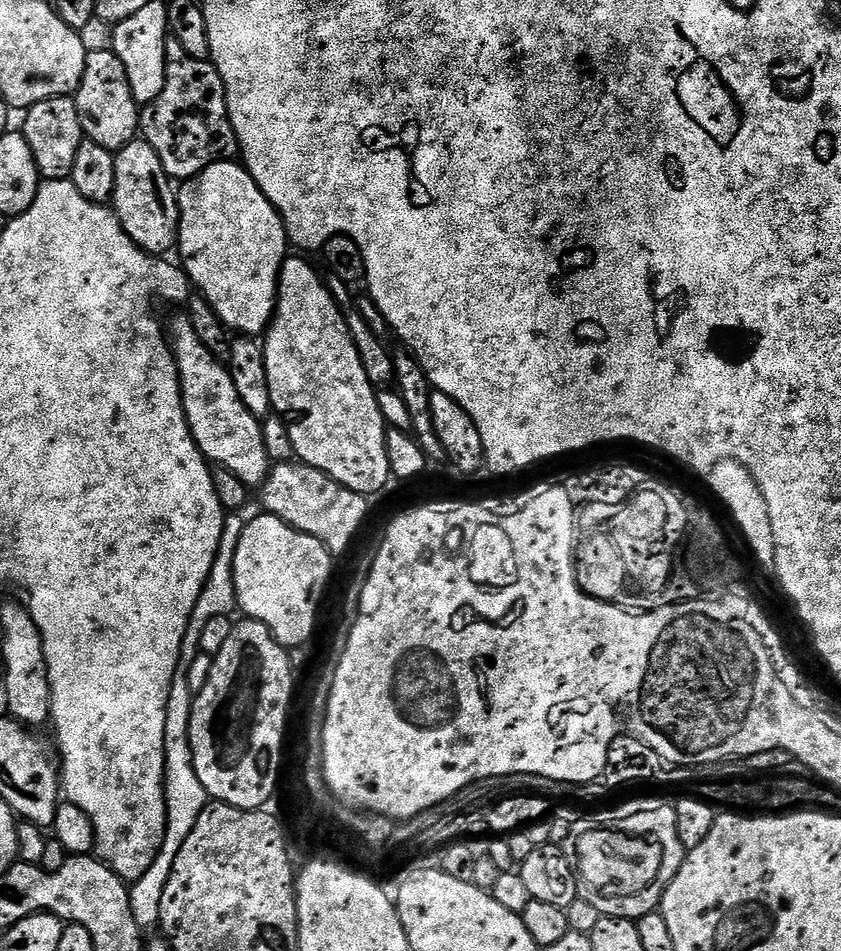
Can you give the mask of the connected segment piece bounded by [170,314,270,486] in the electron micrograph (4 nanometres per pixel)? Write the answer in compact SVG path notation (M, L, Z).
M181 314L172 328L170 324L170 343L180 371L180 389L188 428L204 459L213 465L220 464L216 466L234 473L244 484L263 485L270 471L270 461L261 417L246 410L246 402L238 398L234 378L227 367L210 354L206 346L202 346L202 338L194 334L194 326L190 326L187 315Z

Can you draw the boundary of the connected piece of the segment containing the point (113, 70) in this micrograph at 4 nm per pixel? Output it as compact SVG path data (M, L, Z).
M103 50L88 54L80 89L75 92L74 99L78 114L82 118L85 137L98 142L98 146L106 146L115 154L137 139L140 130L140 108L130 90L126 66L122 66L115 52Z

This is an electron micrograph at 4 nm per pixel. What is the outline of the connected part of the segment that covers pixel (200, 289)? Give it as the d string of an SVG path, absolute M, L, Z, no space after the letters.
M220 160L206 166L191 180L179 185L180 235L178 237L179 263L187 274L191 287L214 306L218 318L233 333L260 338L267 333L268 325L276 312L276 291L280 271L290 255L288 227L274 210L270 198L258 190L258 182L248 173L243 163Z

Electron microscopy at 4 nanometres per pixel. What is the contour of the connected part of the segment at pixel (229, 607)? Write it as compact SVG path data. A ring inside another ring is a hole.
M225 523L222 542L218 554L214 558L214 566L210 568L210 578L206 578L206 586L198 598L198 606L194 606L194 614L190 618L190 626L186 630L186 638L182 638L182 650L178 658L178 670L174 670L174 682L170 686L170 698L166 702L166 738L164 739L164 805L166 806L166 830L162 846L156 851L154 862L142 878L138 878L129 887L130 910L134 910L134 918L140 923L141 929L156 928L160 922L162 910L162 890L166 890L166 882L170 882L170 870L174 870L174 858L178 858L178 850L182 850L182 842L190 838L190 830L198 826L198 818L202 810L210 802L208 792L198 782L198 774L194 774L194 758L190 746L190 714L194 693L190 690L190 666L194 666L194 658L201 656L200 643L202 630L219 616L231 617L237 611L236 587L234 586L234 554L240 541L239 523Z

